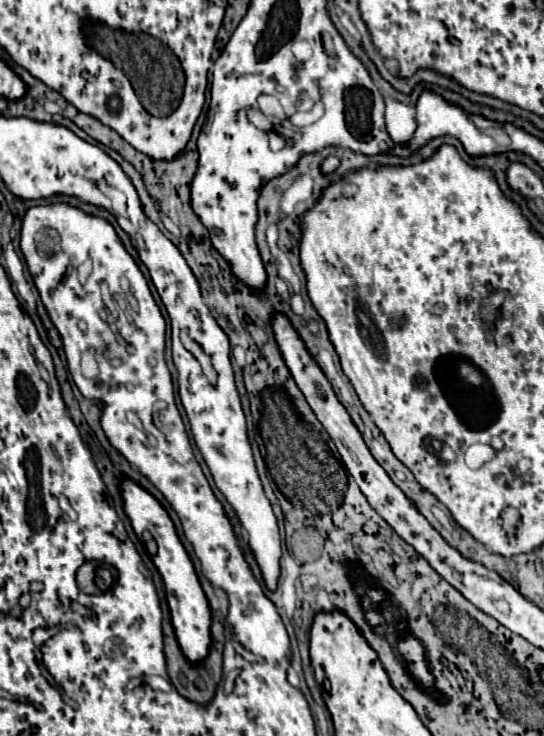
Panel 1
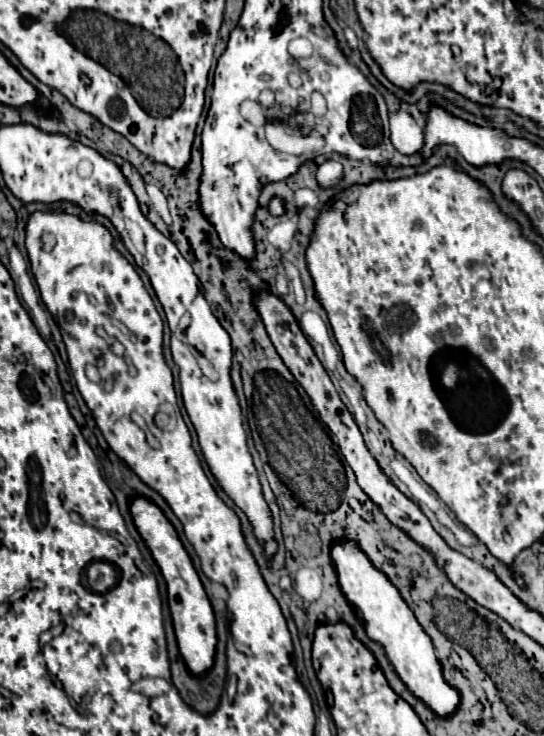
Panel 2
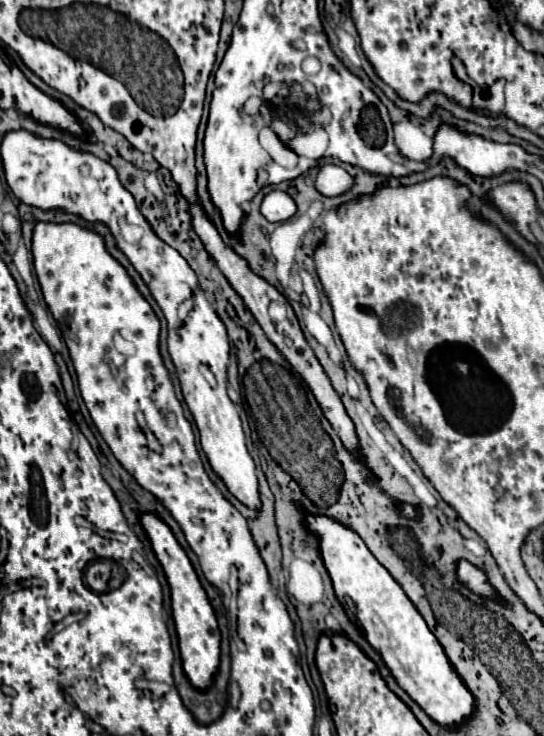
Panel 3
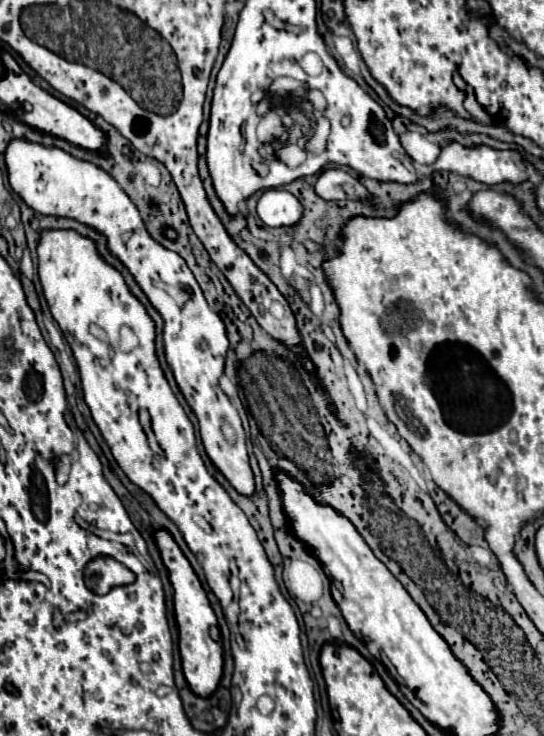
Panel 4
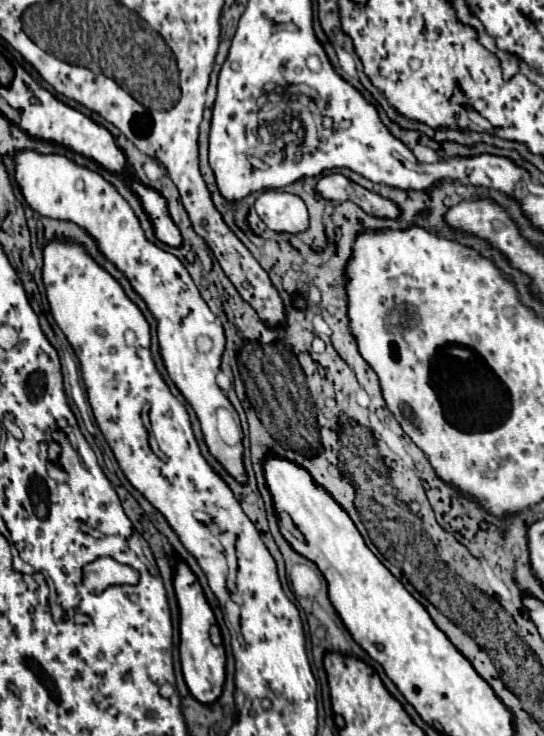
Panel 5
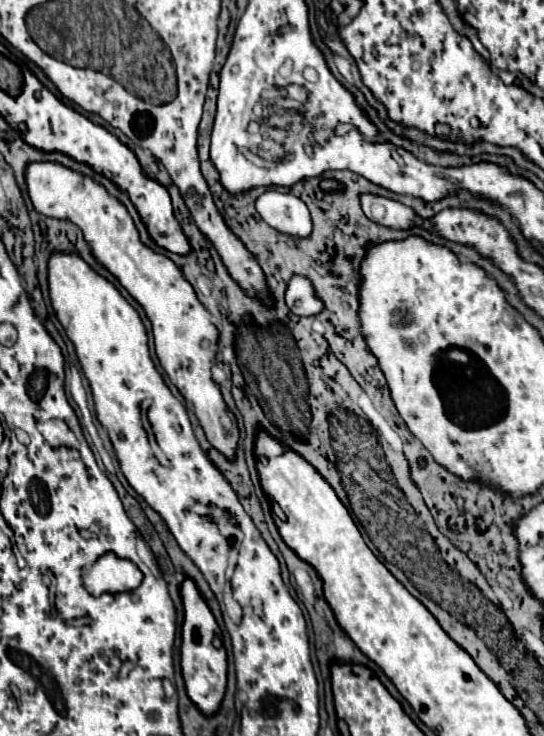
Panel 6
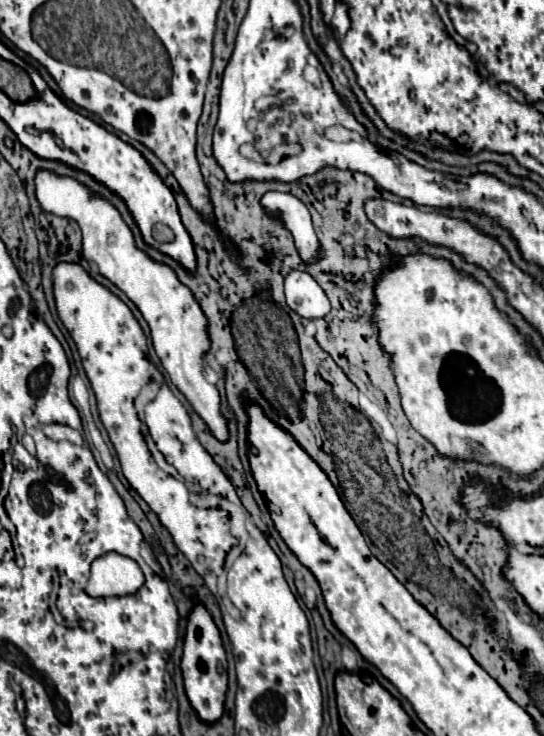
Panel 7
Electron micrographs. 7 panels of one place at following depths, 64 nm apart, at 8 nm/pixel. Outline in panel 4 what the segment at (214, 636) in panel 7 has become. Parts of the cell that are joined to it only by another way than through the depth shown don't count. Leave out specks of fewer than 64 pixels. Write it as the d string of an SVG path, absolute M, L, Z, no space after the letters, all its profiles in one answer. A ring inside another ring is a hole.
M160 530L154 536L156 536L158 548L160 548L162 560L170 572L170 582L174 586L174 608L176 608L176 622L178 622L178 630L180 630L182 670L184 670L184 676L188 680L190 690L200 698L208 698L216 692L216 688L222 680L222 664L224 664L222 644L214 642L208 634L210 626L216 626L216 614L206 598L206 592L204 592L198 576L194 574L190 562L180 552L180 548L172 540L172 536L166 530Z

